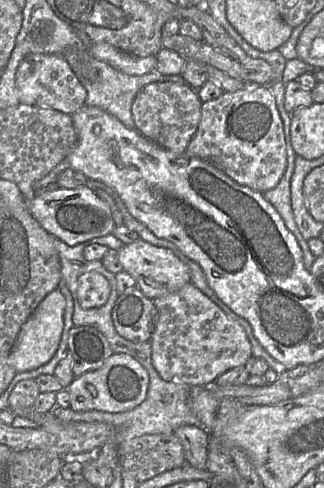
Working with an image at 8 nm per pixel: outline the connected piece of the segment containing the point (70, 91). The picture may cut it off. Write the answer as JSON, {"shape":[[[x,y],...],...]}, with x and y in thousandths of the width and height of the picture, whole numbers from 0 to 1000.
{"shape":[[[93,111],[62,129],[49,148],[59,209],[77,215],[164,223],[225,236],[262,215],[269,189],[185,111]]]}

